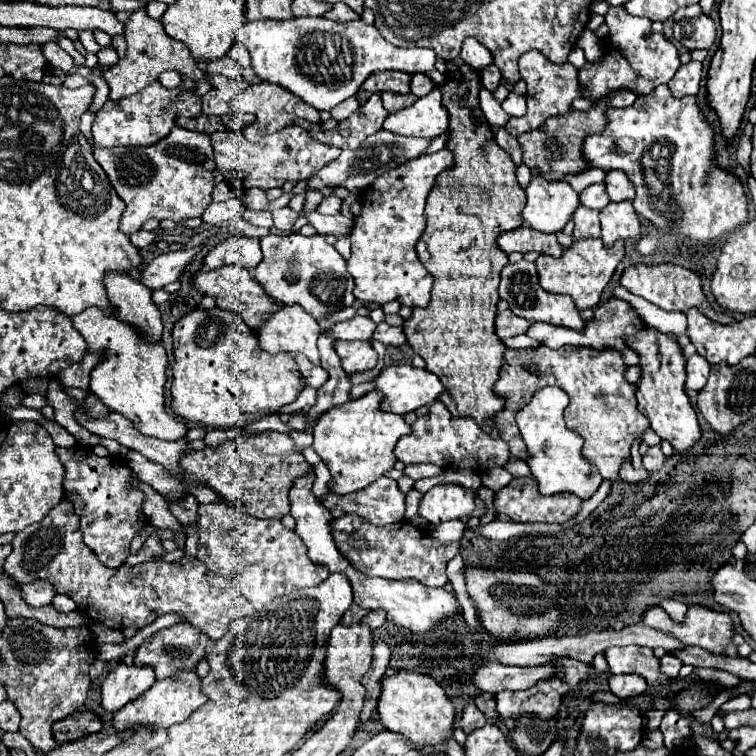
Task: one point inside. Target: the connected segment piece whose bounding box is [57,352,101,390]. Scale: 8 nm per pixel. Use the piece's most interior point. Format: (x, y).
(77, 375)

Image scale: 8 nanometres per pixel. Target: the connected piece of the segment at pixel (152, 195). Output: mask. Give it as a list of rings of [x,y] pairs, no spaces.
[[[175,126],[171,134],[143,148],[99,148],[95,146],[95,160],[101,164],[109,176],[119,198],[125,202],[121,216],[121,232],[133,234],[141,230],[143,222],[149,218],[165,220],[171,218],[181,222],[185,218],[195,218],[205,212],[213,202],[211,192],[213,182],[213,146],[207,134],[191,132]]]

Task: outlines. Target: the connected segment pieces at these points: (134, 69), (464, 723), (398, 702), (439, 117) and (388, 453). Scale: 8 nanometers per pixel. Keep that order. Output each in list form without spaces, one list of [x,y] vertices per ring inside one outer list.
[[[145,8],[131,14],[131,18],[125,22],[125,34],[127,34],[127,56],[123,60],[119,60],[107,72],[99,72],[97,68],[93,68],[93,74],[101,74],[109,82],[109,86],[111,86],[109,98],[111,100],[121,100],[125,96],[139,92],[141,88],[155,82],[159,78],[159,74],[165,70],[181,72],[185,76],[185,80],[181,84],[183,88],[193,90],[197,80],[205,80],[205,74],[199,70],[199,66],[195,64],[191,54],[187,54],[187,46],[183,46],[183,42],[175,42],[171,36],[167,36],[161,22],[151,20],[147,16]]]
[[[467,704],[465,712],[463,712],[463,718],[461,718],[461,722],[459,722],[459,728],[463,728],[465,734],[471,734],[473,730],[483,728],[485,724],[487,724],[487,720],[485,720],[483,712],[481,712],[475,704]]]
[[[401,670],[389,678],[383,678],[381,688],[383,692],[377,710],[387,730],[403,734],[415,746],[427,746],[427,744],[445,742],[447,738],[453,738],[453,730],[455,730],[453,702],[447,698],[445,690],[431,676]]]
[[[437,88],[419,98],[413,106],[399,110],[397,114],[389,114],[383,124],[383,128],[393,134],[415,138],[437,138],[447,132],[447,126],[449,112],[441,104],[441,94]]]
[[[371,390],[359,400],[327,410],[327,414],[323,414],[315,424],[313,448],[331,472],[329,492],[341,496],[357,492],[381,478],[397,462],[393,448],[401,436],[411,434],[411,426],[405,424],[403,416],[379,410],[381,402],[383,394],[379,394],[379,390]]]

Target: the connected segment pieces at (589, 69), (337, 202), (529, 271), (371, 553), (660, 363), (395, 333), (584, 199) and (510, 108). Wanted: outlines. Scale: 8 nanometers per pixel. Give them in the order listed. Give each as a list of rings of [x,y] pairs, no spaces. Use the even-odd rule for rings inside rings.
[[[623,6],[609,8],[605,16],[609,38],[605,38],[603,44],[603,58],[601,62],[585,62],[585,66],[579,68],[581,98],[597,102],[599,98],[621,88],[635,94],[651,94],[653,86],[667,84],[675,76],[677,68],[681,66],[679,52],[661,32],[651,30],[651,23],[648,18],[627,14]]]
[[[329,196],[321,202],[321,206],[316,209],[317,212],[321,214],[337,214],[341,210],[342,200],[337,198],[337,196]]]
[[[521,260],[517,264],[507,264],[501,272],[499,296],[501,296],[501,300],[505,300],[509,304],[509,308],[517,316],[527,318],[529,322],[547,322],[547,324],[553,324],[553,326],[571,328],[575,332],[583,330],[583,326],[585,326],[585,320],[581,318],[581,314],[575,308],[575,302],[571,302],[571,298],[567,298],[563,294],[549,294],[539,286],[537,268],[535,268],[533,262]]]
[[[345,514],[331,522],[333,540],[339,552],[365,576],[381,576],[391,580],[413,578],[425,586],[445,586],[449,582],[445,568],[447,562],[457,556],[459,542],[441,544],[431,534],[423,534],[409,522],[397,522],[391,526],[371,526],[371,522],[357,514]],[[407,534],[411,534],[411,546],[407,546]]]
[[[655,328],[643,330],[631,338],[631,350],[639,354],[641,378],[637,382],[637,400],[639,410],[649,418],[651,428],[661,440],[669,440],[677,452],[689,450],[699,438],[697,414],[685,394],[685,356],[673,334],[663,334]]]
[[[385,322],[377,324],[373,340],[383,342],[385,346],[401,346],[401,344],[407,342],[407,338],[405,338],[405,334],[403,334],[403,330],[399,326],[389,326]]]
[[[591,184],[587,186],[583,192],[581,192],[581,204],[587,206],[587,208],[595,208],[595,210],[601,210],[609,204],[609,194],[605,190],[603,184]]]
[[[511,92],[501,106],[511,116],[523,116],[527,111],[525,95],[515,94],[515,92]]]

